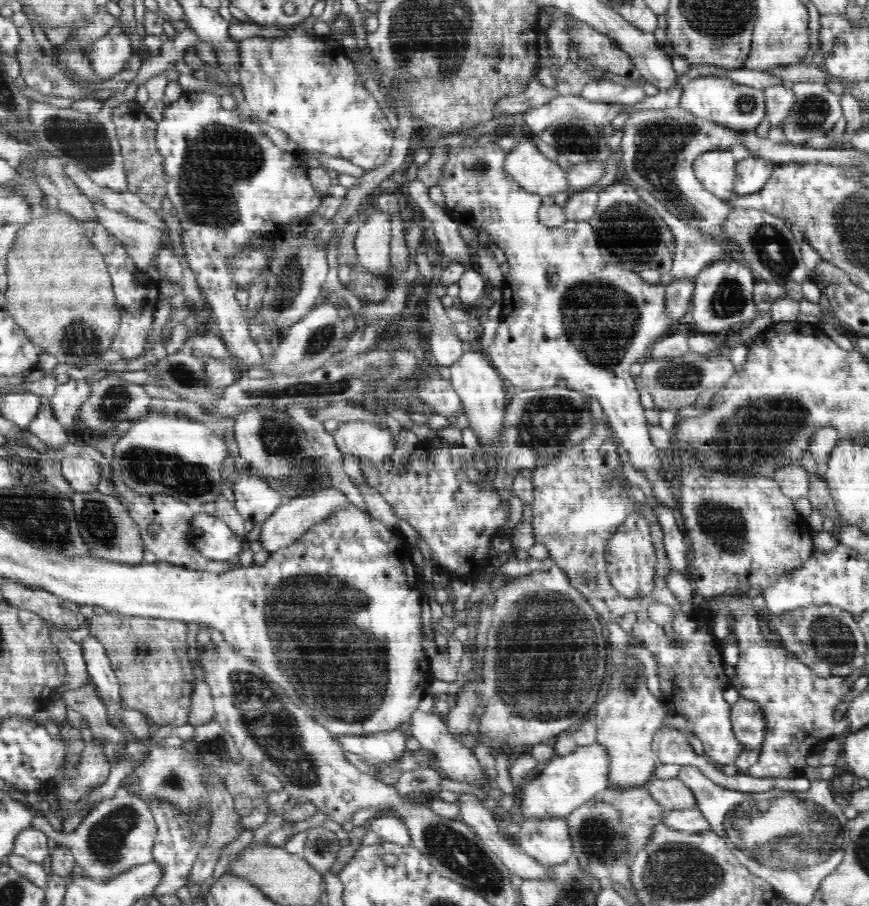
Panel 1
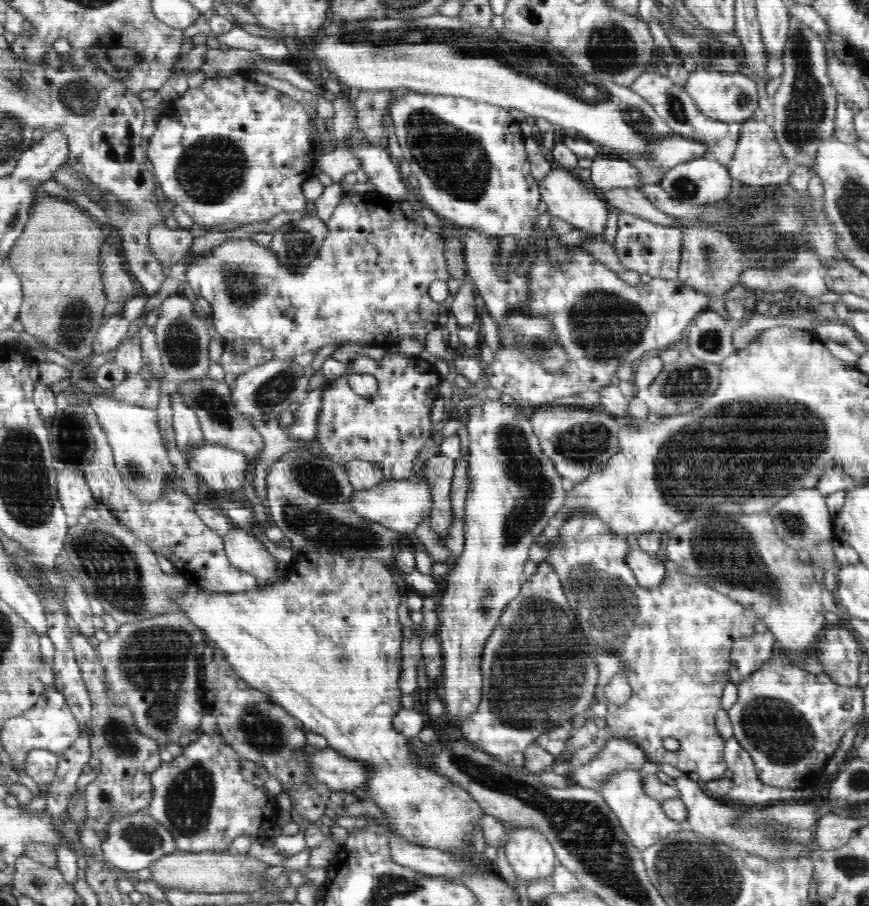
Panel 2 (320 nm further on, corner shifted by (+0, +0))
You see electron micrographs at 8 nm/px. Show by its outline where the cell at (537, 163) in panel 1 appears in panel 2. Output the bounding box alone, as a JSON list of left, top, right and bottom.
[539,168,609,235]

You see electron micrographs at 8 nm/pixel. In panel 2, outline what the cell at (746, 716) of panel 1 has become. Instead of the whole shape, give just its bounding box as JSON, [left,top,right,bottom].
[724,738,812,808]

